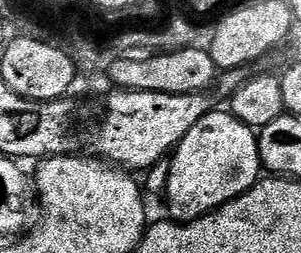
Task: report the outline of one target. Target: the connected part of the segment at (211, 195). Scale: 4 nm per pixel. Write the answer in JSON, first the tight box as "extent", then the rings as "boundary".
{"extent":[165,111,263,223],"boundary":[[[214,111],[199,119],[199,123],[195,123],[195,127],[191,127],[191,131],[187,131],[187,135],[177,144],[168,165],[169,178],[165,181],[165,193],[169,196],[168,216],[178,223],[197,221],[201,217],[206,217],[214,209],[246,193],[263,177],[257,133],[228,111]]]}

